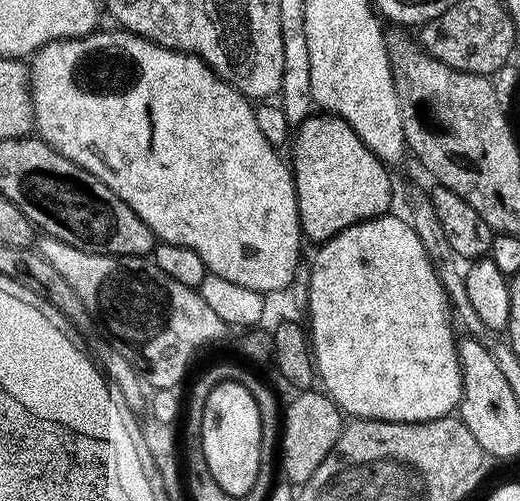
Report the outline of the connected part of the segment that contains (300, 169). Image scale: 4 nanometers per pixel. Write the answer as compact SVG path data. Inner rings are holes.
M310 114L296 129L291 171L297 191L297 209L302 233L306 237L328 238L361 224L364 220L386 215L390 211L389 203L393 200L393 184L389 181L390 169L360 140L359 134L344 118L332 114L319 115L321 116Z

